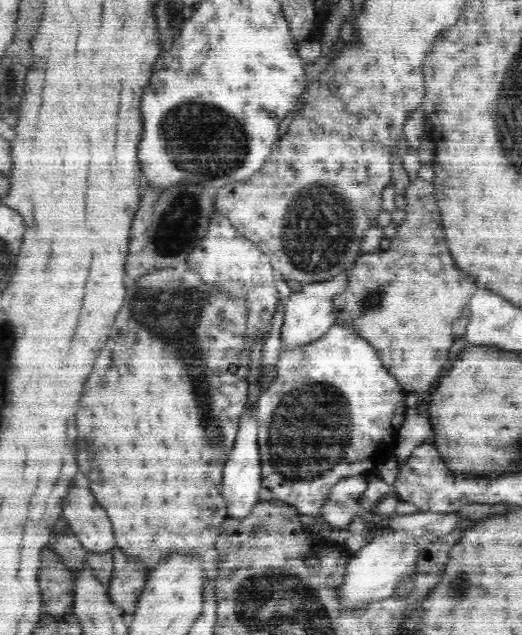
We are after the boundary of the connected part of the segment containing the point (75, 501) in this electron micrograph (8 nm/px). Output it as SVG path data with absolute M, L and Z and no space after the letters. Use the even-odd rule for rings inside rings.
M74 485L68 490L68 495L62 498L61 517L89 554L113 551L116 548L112 522L110 522L107 512L96 503L96 498L86 487Z

